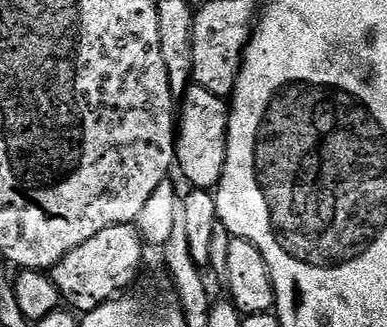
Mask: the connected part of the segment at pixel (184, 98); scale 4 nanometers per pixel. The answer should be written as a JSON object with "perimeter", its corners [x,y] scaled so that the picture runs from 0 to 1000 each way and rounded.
{"perimeter":[[[494,260],[468,294],[468,336],[457,352],[452,495],[457,523],[494,557],[504,578],[563,575],[587,477],[587,385],[592,315],[579,294],[540,284],[540,272]]]}

